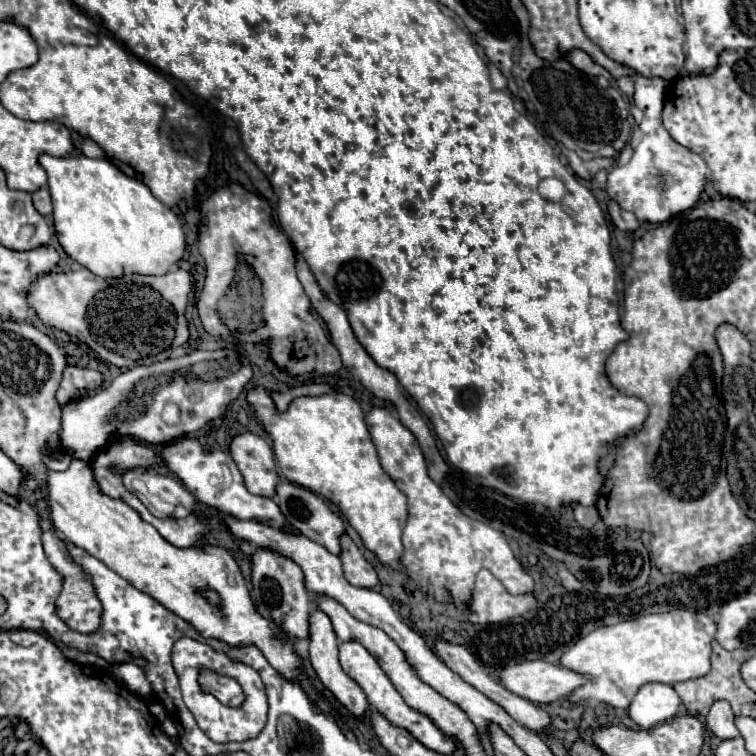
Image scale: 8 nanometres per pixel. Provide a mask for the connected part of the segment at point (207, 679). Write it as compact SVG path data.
M200 670L198 672L198 682L200 682L204 692L212 694L224 706L238 708L245 700L241 686L234 678L216 674L212 670Z

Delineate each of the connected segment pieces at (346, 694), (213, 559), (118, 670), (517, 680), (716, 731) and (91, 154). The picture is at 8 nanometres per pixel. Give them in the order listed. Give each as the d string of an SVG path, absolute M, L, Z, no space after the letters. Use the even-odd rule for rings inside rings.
M314 610L314 614L310 616L310 662L312 662L312 668L314 668L316 676L320 678L320 682L336 696L336 700L342 706L348 708L348 712L352 716L366 718L370 714L370 704L368 704L362 688L342 670L342 666L338 662L338 638L334 634L330 618L320 610Z
M74 460L66 472L48 470L46 488L50 520L68 542L96 556L132 586L156 598L164 608L190 622L204 638L218 638L230 646L256 644L284 678L298 680L302 676L302 664L294 650L294 640L282 640L278 628L272 628L270 622L258 614L236 560L224 548L204 550L172 546L124 500L102 494L90 464L82 460ZM200 588L216 590L222 598L222 608L214 608L202 598L198 592Z
M116 664L112 666L112 672L118 680L122 680L132 692L136 692L138 696L148 696L152 690L150 690L150 682L146 680L144 672L136 666L136 664Z
M544 660L520 662L506 666L500 672L500 684L504 688L536 704L550 704L554 700L566 698L586 680L588 676L576 674L568 668L562 668L560 664L548 664Z
M718 700L712 704L708 716L706 716L706 728L720 740L738 738L738 730L734 726L734 714L726 700Z
M84 140L84 142L82 142L82 152L84 152L84 156L88 156L88 158L104 158L102 148L100 148L96 142L92 142L92 140Z

